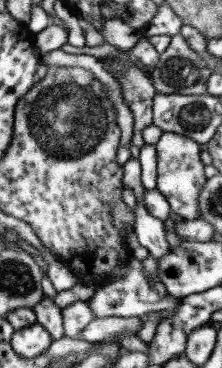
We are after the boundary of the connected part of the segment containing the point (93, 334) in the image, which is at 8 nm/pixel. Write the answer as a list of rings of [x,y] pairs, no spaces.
[[[105,317],[104,319],[93,319],[90,323],[87,323],[79,333],[77,333],[76,339],[85,341],[86,343],[93,344],[105,339],[110,339],[118,333],[134,333],[137,336],[137,331],[140,329],[140,319],[137,317],[129,318],[117,318],[117,317]]]

